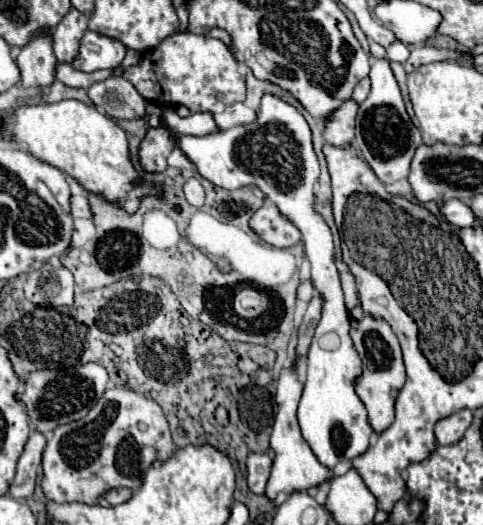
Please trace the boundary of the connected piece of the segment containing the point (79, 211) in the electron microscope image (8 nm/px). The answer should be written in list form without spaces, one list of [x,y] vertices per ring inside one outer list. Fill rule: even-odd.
[[[71,180],[71,188],[73,188],[73,196],[71,196],[71,210],[73,210],[73,216],[75,218],[93,218],[93,212],[91,212],[91,206],[89,206],[89,200],[83,192],[83,188]]]

